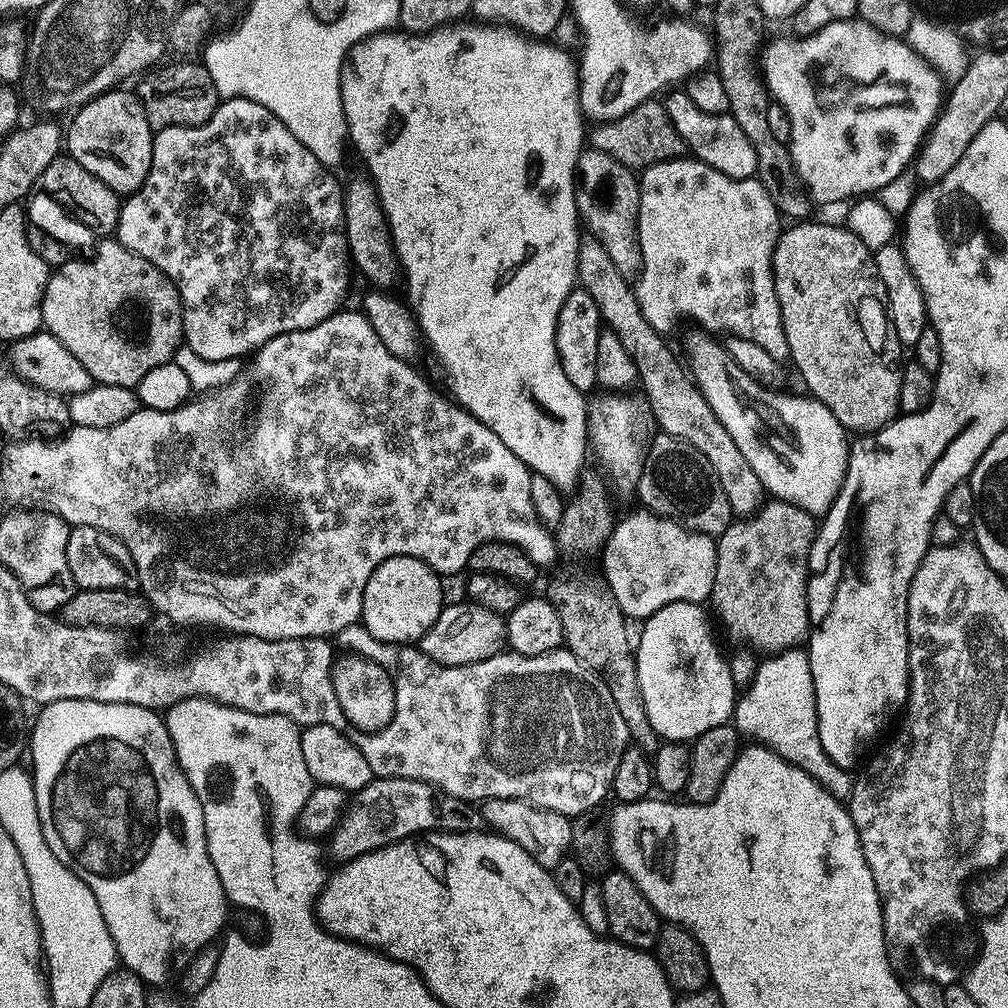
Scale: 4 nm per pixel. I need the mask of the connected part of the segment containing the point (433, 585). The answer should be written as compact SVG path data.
M398 556L395 560L382 562L370 574L370 582L366 582L366 590L362 598L362 626L371 636L387 644L407 644L419 642L427 633L428 628L434 626L441 609L446 604L444 592L440 589L441 577L426 562L413 556Z

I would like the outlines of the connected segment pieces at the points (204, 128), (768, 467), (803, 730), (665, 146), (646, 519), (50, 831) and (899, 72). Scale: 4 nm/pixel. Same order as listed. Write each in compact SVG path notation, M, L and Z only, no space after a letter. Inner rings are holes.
M241 96L221 99L214 114L205 124L193 128L162 128L153 135L152 157L146 182L142 182L139 190L131 193L121 203L114 236L122 246L126 246L126 250L146 258L146 262L162 270L162 274L166 274L176 283L180 307L184 309L183 343L198 358L222 360L247 357L282 334L318 326L318 322L330 318L343 305L340 303L343 302L344 291L348 288L350 257L348 240L344 237L344 189L341 181L336 181L332 175L322 162L318 162L318 158L314 158L310 149L302 146L302 142L298 142L298 138L294 138L294 134L286 130L281 120L274 118L274 114L266 110L266 106L258 106L258 102L250 102Z
M704 339L708 340L700 340L692 348L690 375L700 387L706 402L714 410L718 422L726 426L726 434L734 438L734 443L738 445L738 450L742 450L746 462L750 462L754 474L758 474L765 493L769 497L785 500L813 514L827 512L846 474L850 447L846 429L838 422L838 418L834 418L834 414L821 400L808 394L803 394L802 397L786 396L784 392L764 387L754 378L750 378L746 370L736 365L727 347L715 344L712 341L715 339Z
M797 646L765 655L763 659L757 663L750 683L739 693L735 703L736 731L745 737L752 736L748 738L773 748L782 759L806 770L806 774L814 777L831 796L848 797L854 783L853 773L847 768L839 768L828 757L826 750L822 750L822 742L818 738L814 682L807 651Z
M656 98L642 102L616 120L601 120L595 127L590 132L591 147L618 158L618 162L633 170L643 170L663 160L683 157L686 152L682 138L668 121L663 103Z
M639 510L640 512L632 512L628 517L617 519L616 528L610 534L610 538L602 547L604 554L604 580L607 591L612 593L612 597L616 599L616 604L624 613L625 617L644 622L649 616L656 611L662 609L668 603L672 602L688 602L703 605L705 601L712 595L712 587L714 586L714 566L716 565L716 540L711 536L702 534L701 532L691 532L689 528L684 528L680 524L674 523L672 520L666 520L662 516L656 515L655 512L647 510Z
M59 700L53 704L43 705L39 712L40 717L37 718L36 725L33 728L31 725L30 728L30 771L44 840L50 846L54 858L58 858L62 866L78 874L78 878L82 878L82 882L90 886L94 898L98 898L98 906L102 910L102 918L106 918L106 926L116 947L119 963L129 968L136 977L144 981L145 985L164 984L168 980L168 971L172 968L172 948L176 952L195 954L209 947L213 943L212 939L225 931L224 923L227 922L230 911L228 896L224 893L224 887L218 878L218 870L214 870L214 862L210 862L204 815L198 802L198 794L194 794L186 774L180 769L168 727L164 724L164 717L159 711L137 704L93 700Z
M859 18L855 20L847 20L846 22L834 22L830 26L826 26L826 30L818 30L818 34L810 34L809 36L802 36L799 38L792 34L787 35L788 36L782 37L781 40L772 40L768 45L767 43L763 45L762 54L764 50L764 72L762 68L762 81L764 83L764 87L768 89L769 97L771 97L775 103L780 104L782 110L784 110L790 118L790 134L792 135L790 141L790 151L792 153L792 161L796 167L797 174L800 175L800 179L803 180L804 184L808 187L808 195L812 197L813 201L819 203L821 200L824 204L836 204L839 200L848 200L847 202L852 202L857 198L868 198L873 194L879 193L882 186L886 186L888 182L894 182L894 178L898 178L904 172L909 171L910 165L913 161L915 161L916 154L919 152L921 144L924 143L932 125L935 124L937 117L940 115L942 105L945 103L945 81L942 79L940 73L937 72L936 69L931 68L931 66L929 66L928 63L926 63L925 60L923 60L923 58L921 58L921 56L919 56L919 54L916 53L916 51L914 51L913 48L910 47L903 39L882 34L878 30L874 30L874 26L870 26L867 22Z

